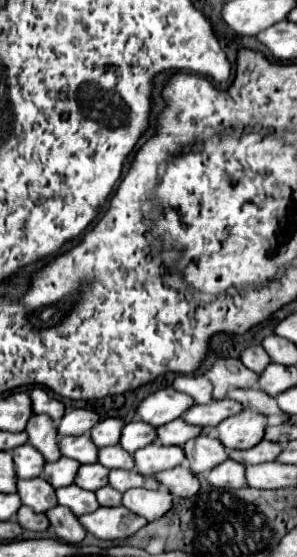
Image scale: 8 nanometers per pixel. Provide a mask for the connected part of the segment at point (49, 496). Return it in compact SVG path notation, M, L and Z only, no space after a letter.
M42 477L18 479L16 487L18 487L18 495L22 499L22 505L34 509L36 513L46 513L48 509L58 505L52 485L48 481L44 481Z

